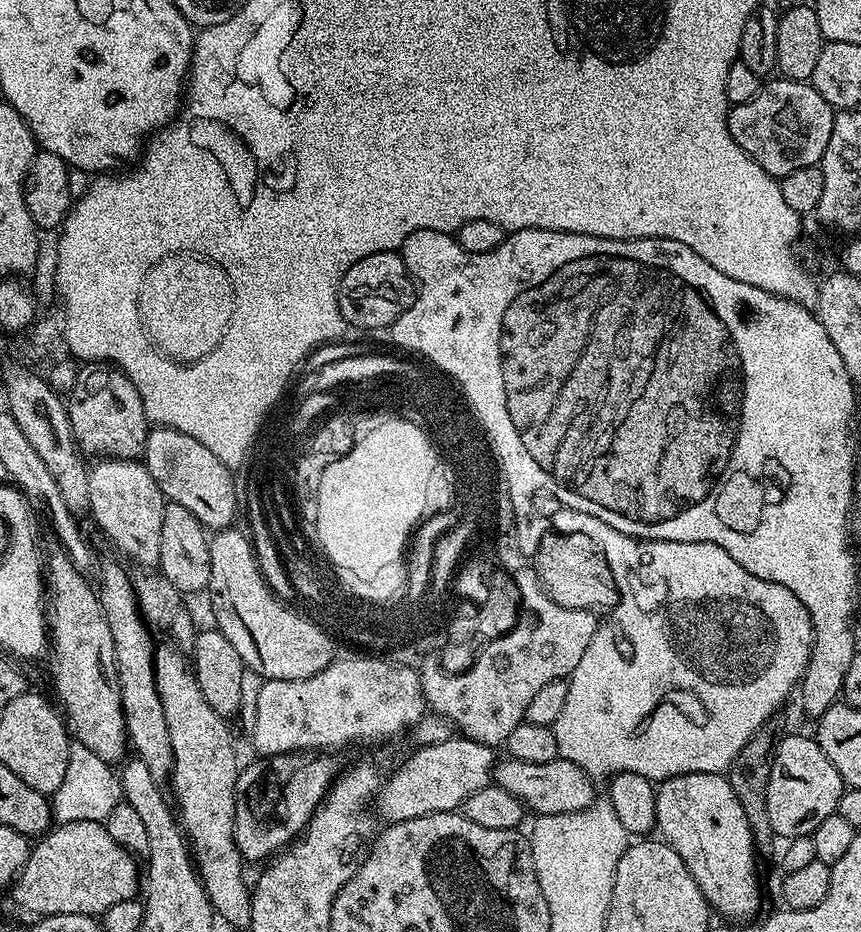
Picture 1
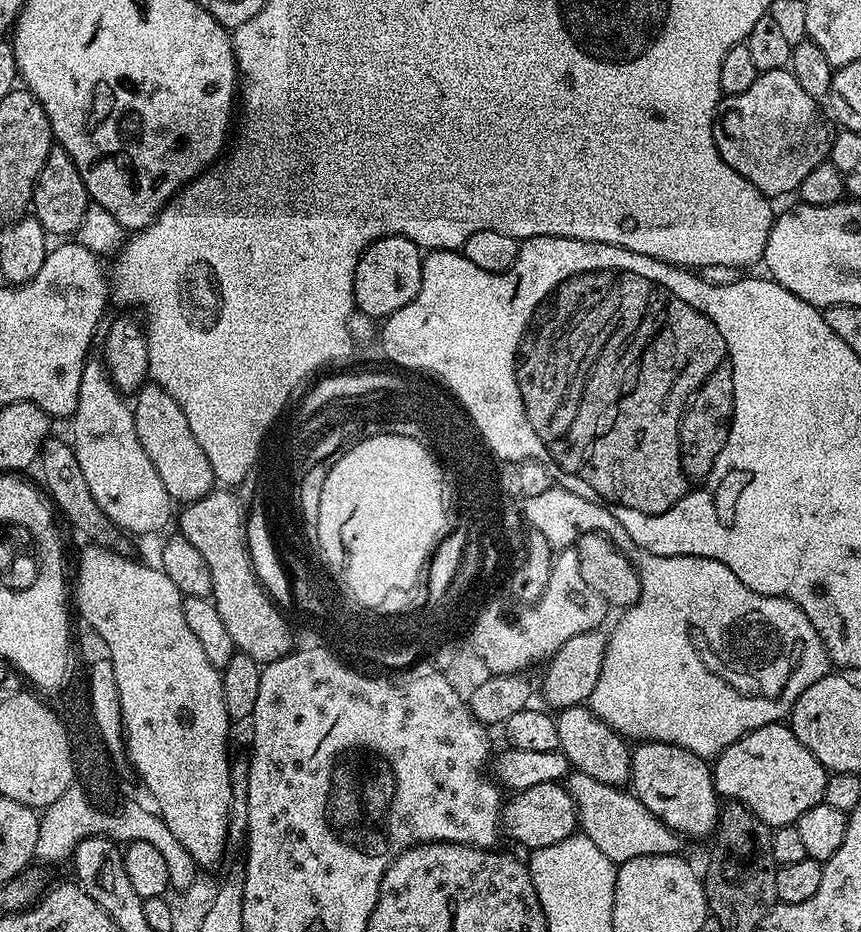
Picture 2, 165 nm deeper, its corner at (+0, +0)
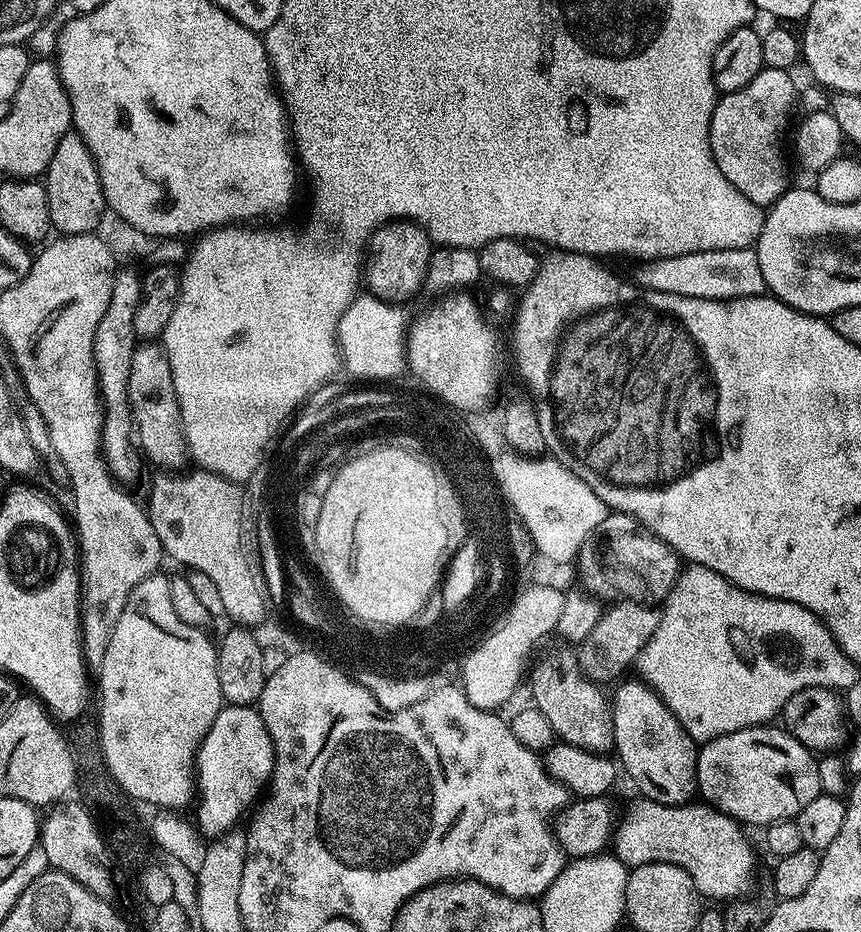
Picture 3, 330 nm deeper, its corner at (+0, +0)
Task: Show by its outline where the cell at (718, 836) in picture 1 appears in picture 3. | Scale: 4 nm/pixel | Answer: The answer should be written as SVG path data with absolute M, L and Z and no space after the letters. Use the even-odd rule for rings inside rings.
M640 678L628 679L621 679L615 685L616 693L610 696L612 743L619 767L628 771L643 799L652 800L655 804L687 804L697 791L697 741L690 738L688 731L651 685Z

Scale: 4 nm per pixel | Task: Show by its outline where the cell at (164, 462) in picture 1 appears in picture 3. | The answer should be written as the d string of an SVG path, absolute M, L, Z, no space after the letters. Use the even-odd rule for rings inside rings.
M156 342L137 343L130 358L130 382L128 383L128 405L132 407L134 436L138 448L157 467L166 470L180 470L189 463L190 453L184 437L182 414L178 394L174 390L172 364L163 347Z

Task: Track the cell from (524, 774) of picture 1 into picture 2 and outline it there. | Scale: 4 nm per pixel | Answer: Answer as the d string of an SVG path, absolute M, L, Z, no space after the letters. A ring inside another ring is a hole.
M573 771L567 777L566 787L576 803L579 831L588 836L590 842L594 842L594 846L598 846L598 850L602 850L602 854L606 854L606 858L610 858L613 864L619 866L630 862L630 858L642 858L646 854L674 856L681 851L682 837L680 833L674 831L670 826L666 826L666 822L659 820L650 810L646 810L646 806L631 791L606 786L606 782L598 782L595 778L590 778L590 774L582 774L577 771Z

